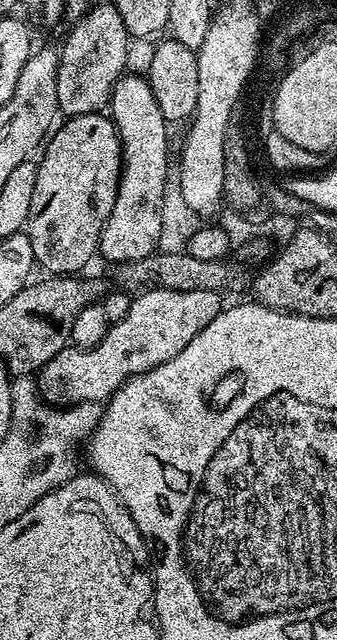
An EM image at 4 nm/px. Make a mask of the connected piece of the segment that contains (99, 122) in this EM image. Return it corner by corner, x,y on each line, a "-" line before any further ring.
104,113
69,118
59,126
44,143
45,155
37,162
35,192
31,195
27,233
31,240
34,263
40,269
42,266
45,272
53,276
73,276
84,271
81,269
92,260
93,254
95,258
101,245
101,233
105,221
111,216
121,179
121,141
112,117

